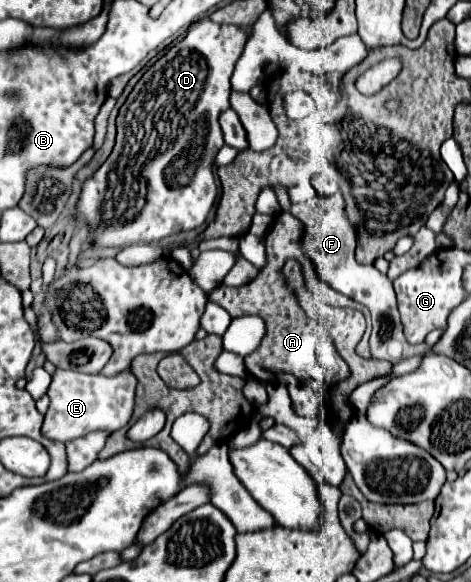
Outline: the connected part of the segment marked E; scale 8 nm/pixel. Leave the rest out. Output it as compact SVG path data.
M56 368L56 372L52 374L52 384L48 388L50 408L44 416L42 434L58 442L68 442L94 430L114 432L130 422L134 410L134 388L136 378L130 370L124 370L116 376L104 376Z

